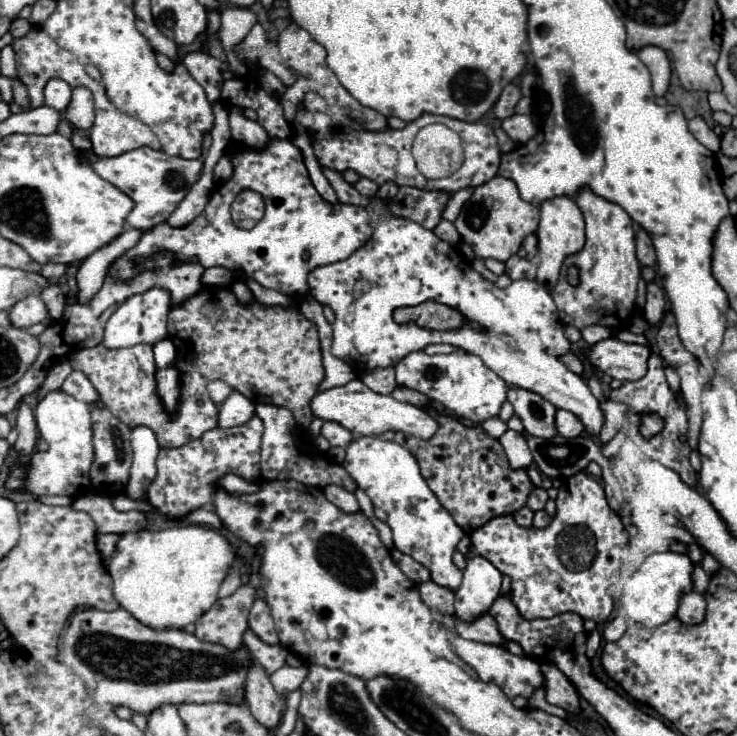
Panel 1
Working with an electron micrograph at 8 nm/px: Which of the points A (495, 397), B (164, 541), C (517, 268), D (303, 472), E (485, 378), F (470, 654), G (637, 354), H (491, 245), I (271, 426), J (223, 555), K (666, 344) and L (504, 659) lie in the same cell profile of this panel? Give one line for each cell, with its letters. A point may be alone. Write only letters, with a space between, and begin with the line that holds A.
A E
B J
C
D I
F L
G
H
K

